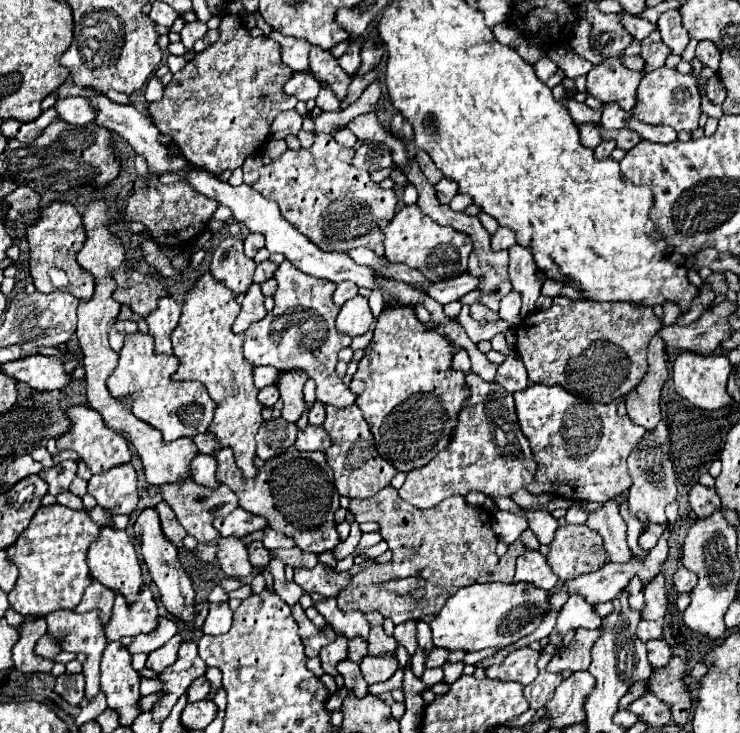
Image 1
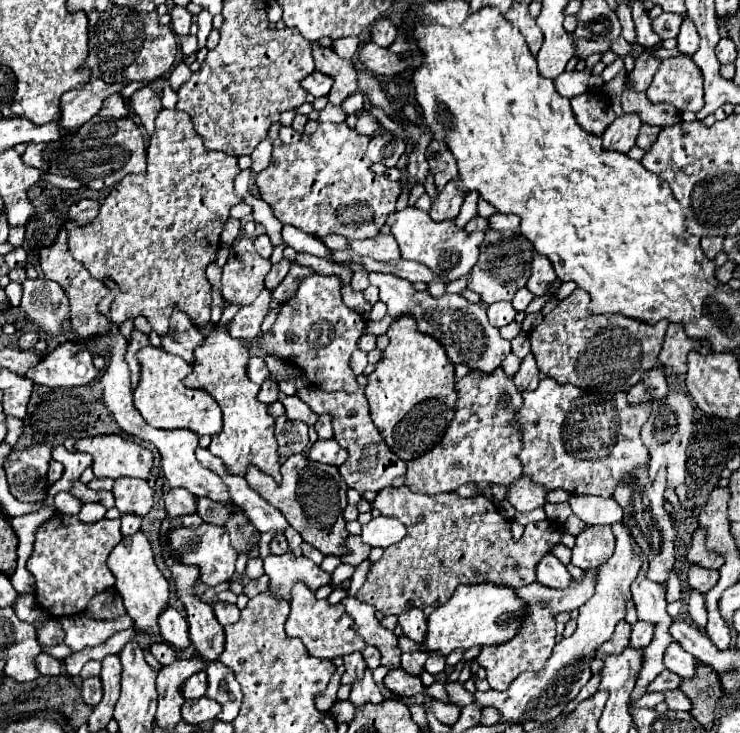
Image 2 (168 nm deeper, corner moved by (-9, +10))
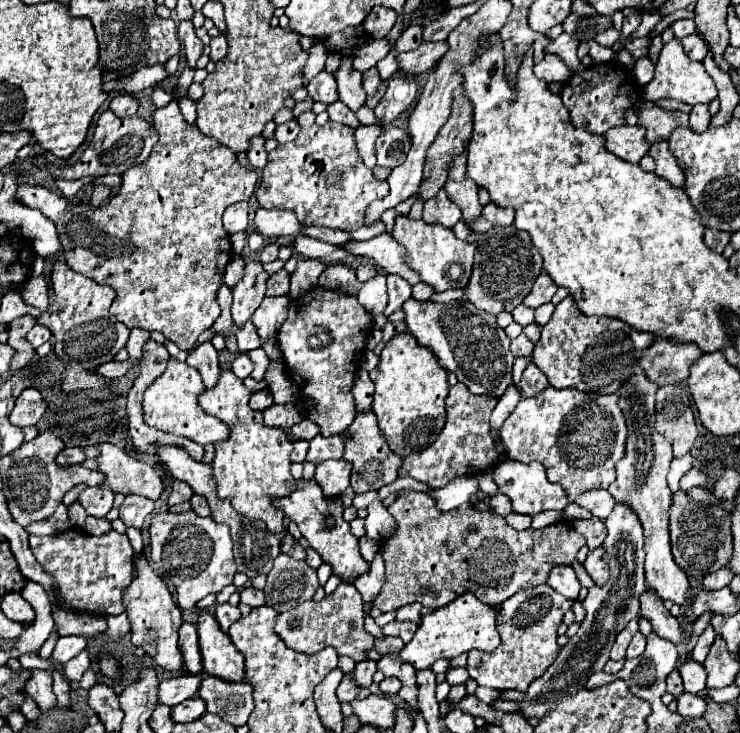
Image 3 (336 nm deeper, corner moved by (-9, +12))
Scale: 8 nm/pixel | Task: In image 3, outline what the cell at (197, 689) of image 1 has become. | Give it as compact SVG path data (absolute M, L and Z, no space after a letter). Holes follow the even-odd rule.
M181 674L177 678L171 680L163 680L159 684L159 704L167 704L167 706L177 706L187 698L193 698L199 690L201 684L201 674L193 676L193 674Z

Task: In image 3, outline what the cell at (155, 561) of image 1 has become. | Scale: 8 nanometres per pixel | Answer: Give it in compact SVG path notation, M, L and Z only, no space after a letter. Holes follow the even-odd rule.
M201 612L197 632L203 654L203 670L227 682L245 682L243 654L233 646L231 638L219 628L211 612Z

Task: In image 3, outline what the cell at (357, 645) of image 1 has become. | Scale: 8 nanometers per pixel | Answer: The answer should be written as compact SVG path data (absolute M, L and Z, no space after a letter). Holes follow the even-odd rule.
M363 660L355 666L353 670L353 680L355 684L359 684L361 688L369 688L373 684L373 674L377 670L377 662L373 660Z

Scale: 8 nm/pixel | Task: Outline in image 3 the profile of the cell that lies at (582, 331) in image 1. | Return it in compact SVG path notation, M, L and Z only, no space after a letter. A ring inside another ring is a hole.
M571 296L555 306L533 350L533 362L543 370L553 388L575 388L581 392L613 394L633 374L641 354L655 340L649 332L635 332L621 320L607 316L585 316Z

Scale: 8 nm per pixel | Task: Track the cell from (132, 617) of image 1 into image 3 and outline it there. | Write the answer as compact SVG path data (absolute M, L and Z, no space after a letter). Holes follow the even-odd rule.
M185 622L179 630L179 648L185 658L185 666L191 674L203 672L203 660L199 660L199 636L197 628L189 622Z

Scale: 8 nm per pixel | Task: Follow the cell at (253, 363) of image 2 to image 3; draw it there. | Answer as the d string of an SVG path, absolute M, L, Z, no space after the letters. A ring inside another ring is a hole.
M241 354L241 356L237 356L233 362L231 362L231 372L235 372L235 376L237 378L247 378L249 374L251 374L251 370L253 370L253 362L245 356L245 354Z

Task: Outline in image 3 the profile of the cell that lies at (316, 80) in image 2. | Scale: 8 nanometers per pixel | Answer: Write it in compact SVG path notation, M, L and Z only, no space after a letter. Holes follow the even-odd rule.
M319 72L309 84L307 84L307 92L315 102L323 102L323 104L333 104L339 100L337 96L337 82L335 76L329 72Z

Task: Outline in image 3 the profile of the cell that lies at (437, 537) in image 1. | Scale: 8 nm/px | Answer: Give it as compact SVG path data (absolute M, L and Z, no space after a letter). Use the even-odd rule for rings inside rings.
M401 490L399 498L387 508L397 522L395 532L383 542L381 556L385 556L385 586L375 598L373 606L381 612L397 610L409 602L421 602L423 606L437 610L447 606L451 600L459 598L463 592L471 592L483 604L499 606L503 600L511 598L515 592L533 588L547 582L551 568L571 566L577 558L577 552L585 546L585 538L565 522L551 524L541 530L513 530L507 526L505 518L485 510L479 512L471 504L461 504L449 512L441 512L435 506L435 500L427 492Z

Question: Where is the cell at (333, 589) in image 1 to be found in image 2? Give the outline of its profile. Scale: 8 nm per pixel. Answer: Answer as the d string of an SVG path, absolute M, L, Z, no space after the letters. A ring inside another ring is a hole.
M291 552L273 556L269 554L265 560L265 574L271 578L271 590L281 596L291 600L291 584L295 580L305 582L313 592L319 590L321 586L331 582L331 574L321 570L321 566L313 564L305 556L293 556Z

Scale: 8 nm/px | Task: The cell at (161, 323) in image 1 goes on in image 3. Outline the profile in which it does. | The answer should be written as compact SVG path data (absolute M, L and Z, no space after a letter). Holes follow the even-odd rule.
M203 342L199 344L197 350L189 352L187 364L199 370L199 374L203 376L205 388L213 388L219 382L219 358L211 342Z

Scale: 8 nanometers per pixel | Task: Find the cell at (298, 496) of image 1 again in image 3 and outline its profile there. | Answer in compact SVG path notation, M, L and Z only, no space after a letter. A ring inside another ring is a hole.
M299 480L297 490L289 498L279 498L273 504L275 504L275 508L283 510L285 516L299 526L299 530L307 538L309 546L323 558L323 562L331 564L333 574L339 576L341 582L353 582L361 574L369 572L369 564L359 554L357 538L351 534L349 524L343 520L341 498L327 500L315 480L311 480L311 482Z

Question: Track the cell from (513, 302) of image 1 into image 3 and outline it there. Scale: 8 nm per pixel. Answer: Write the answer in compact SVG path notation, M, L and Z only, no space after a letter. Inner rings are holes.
M519 304L515 310L513 310L513 320L519 324L519 326L527 326L533 322L533 310L527 308L525 304Z

